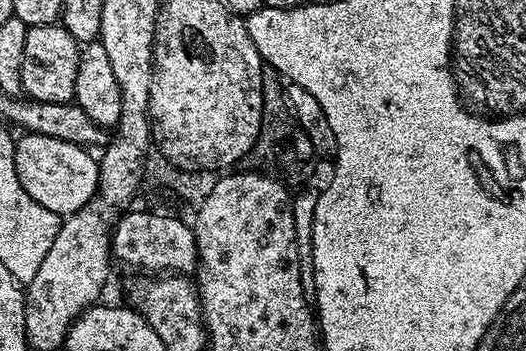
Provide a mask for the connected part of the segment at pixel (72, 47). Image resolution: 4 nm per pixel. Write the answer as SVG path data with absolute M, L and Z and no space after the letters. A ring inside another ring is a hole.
M61 23L53 25L31 25L26 30L20 79L22 93L29 100L40 103L71 104L76 91L76 73L80 67L82 49Z

